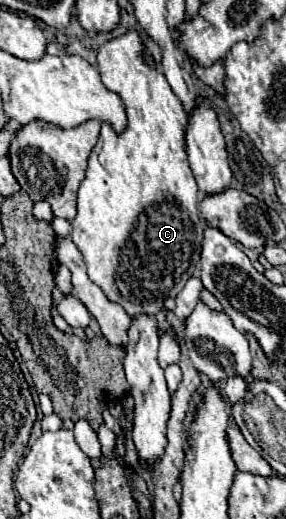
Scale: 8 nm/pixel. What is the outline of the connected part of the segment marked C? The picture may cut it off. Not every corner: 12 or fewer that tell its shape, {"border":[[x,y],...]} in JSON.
{"border":[[138,32],[100,46],[72,242],[130,318],[200,262],[188,114]]}

